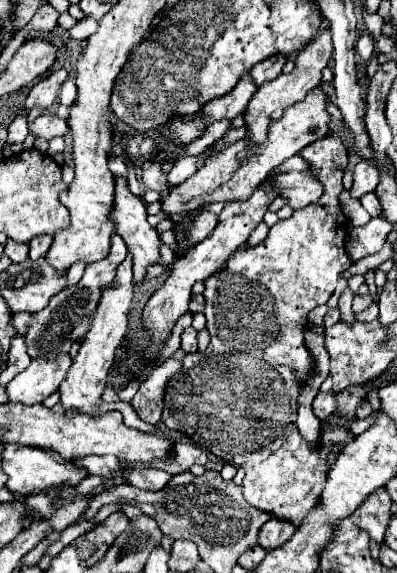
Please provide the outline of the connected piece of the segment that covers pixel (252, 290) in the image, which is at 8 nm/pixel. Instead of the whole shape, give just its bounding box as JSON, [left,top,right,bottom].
[161,135,353,525]

